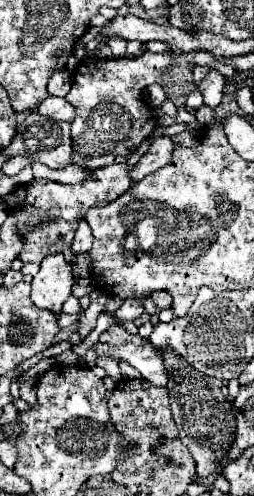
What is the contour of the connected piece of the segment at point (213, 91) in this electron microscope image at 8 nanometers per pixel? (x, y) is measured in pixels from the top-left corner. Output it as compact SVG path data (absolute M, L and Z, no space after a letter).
M211 68L209 74L197 84L197 90L203 94L205 106L211 106L211 108L221 104L223 88L225 88L225 78L215 68Z

